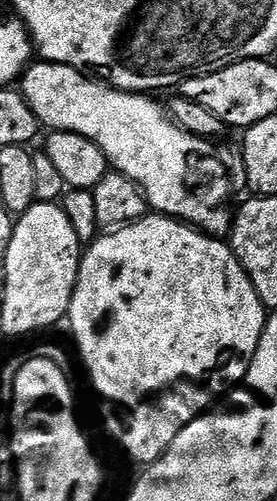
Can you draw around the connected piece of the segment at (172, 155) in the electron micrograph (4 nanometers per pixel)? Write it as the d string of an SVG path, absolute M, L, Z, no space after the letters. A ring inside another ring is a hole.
M43 60L25 69L22 93L41 127L52 132L74 132L86 136L86 140L94 140L102 148L109 167L134 180L155 213L179 218L213 236L231 231L234 214L224 207L228 202L228 182L224 179L223 164L216 159L212 147L215 145L176 125L166 116L165 107L152 99L155 97L118 90L82 70Z

